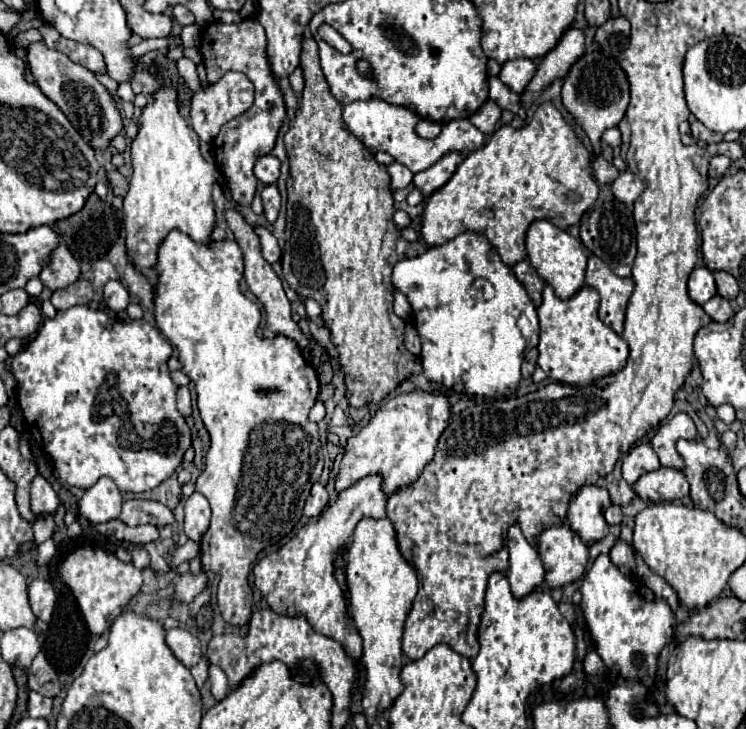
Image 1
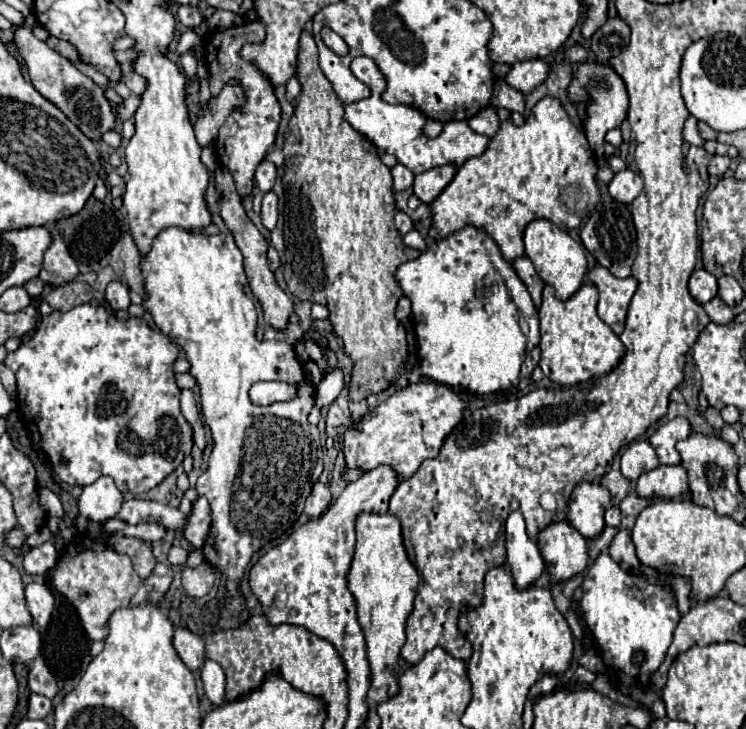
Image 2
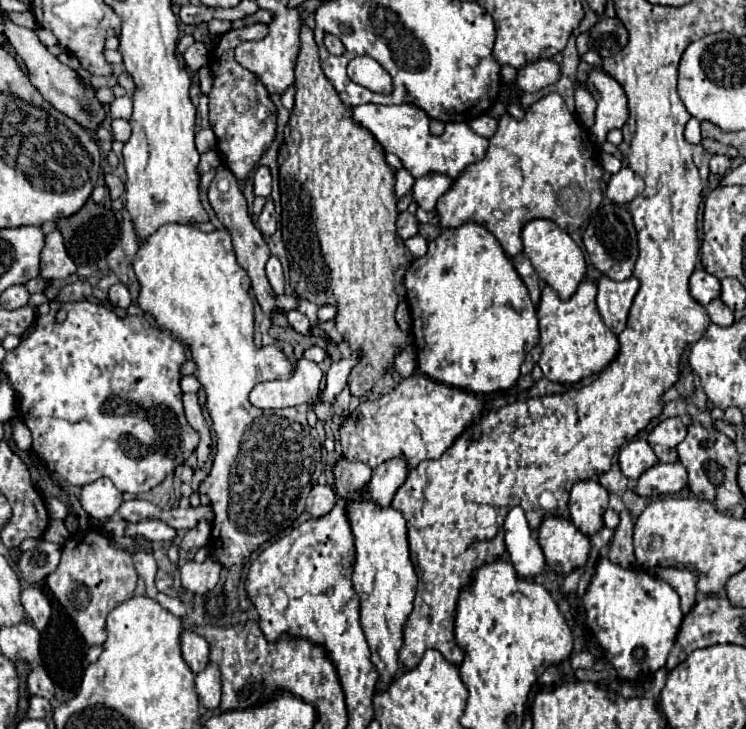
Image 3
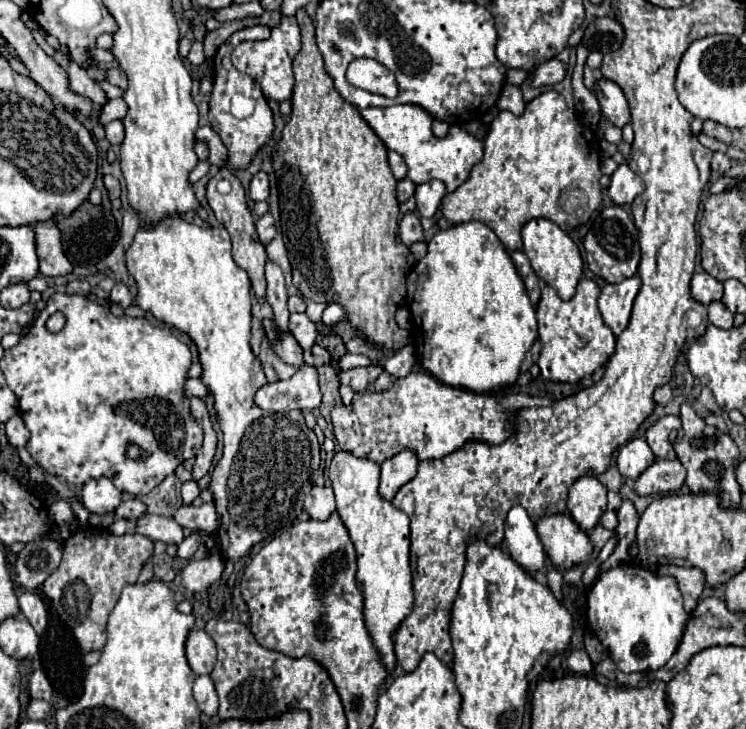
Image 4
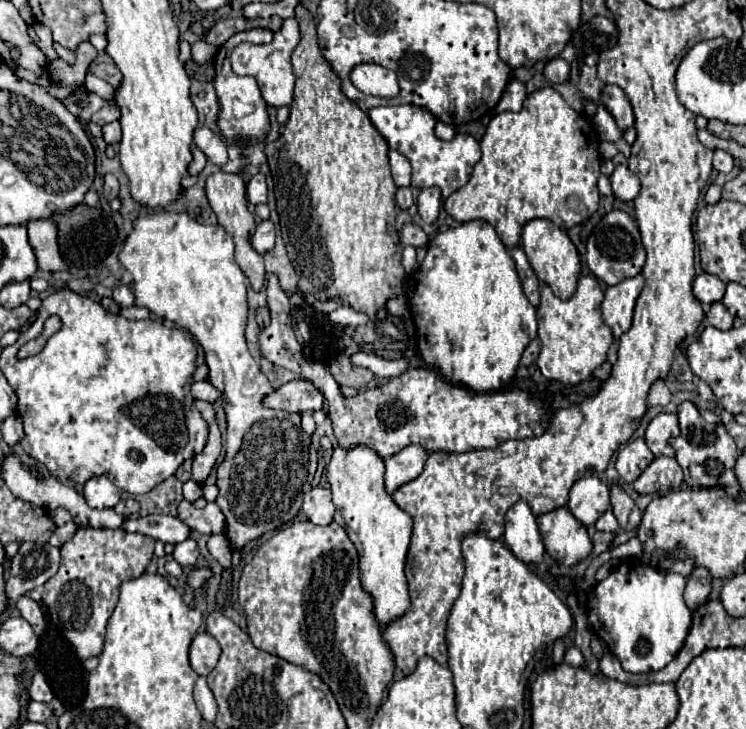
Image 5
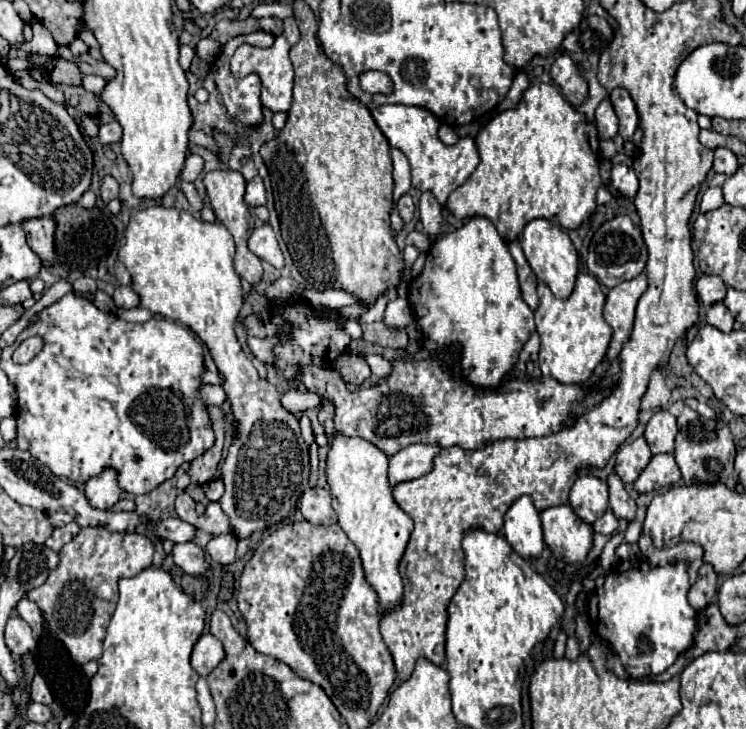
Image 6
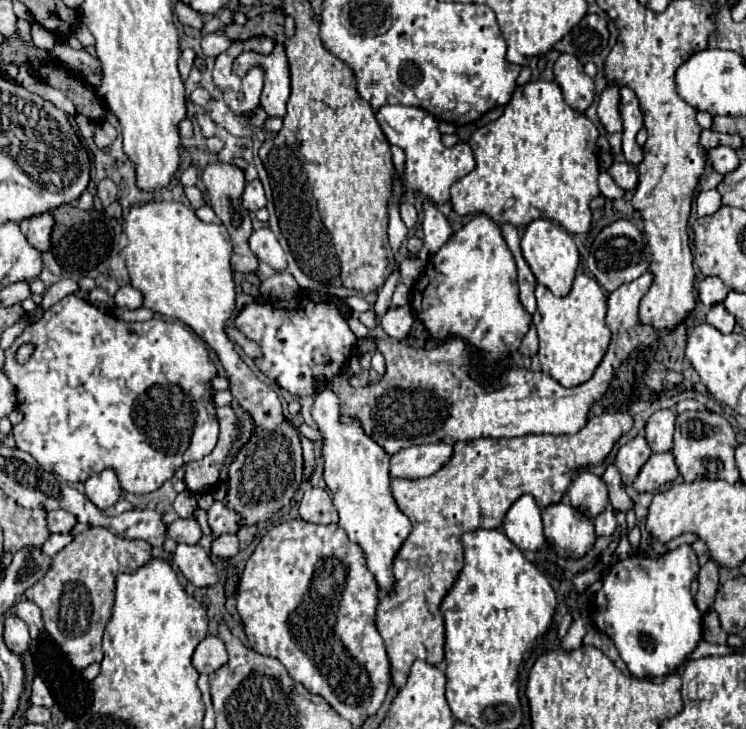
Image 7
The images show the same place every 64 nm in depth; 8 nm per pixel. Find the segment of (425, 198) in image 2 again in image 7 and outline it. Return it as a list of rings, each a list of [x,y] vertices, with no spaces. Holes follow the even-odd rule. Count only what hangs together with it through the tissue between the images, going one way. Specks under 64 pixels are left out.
[[[432,202],[424,204],[424,244],[418,258],[426,261],[426,258],[432,256],[432,252],[438,252],[452,236],[452,228],[448,224],[448,220],[436,210],[436,206]]]

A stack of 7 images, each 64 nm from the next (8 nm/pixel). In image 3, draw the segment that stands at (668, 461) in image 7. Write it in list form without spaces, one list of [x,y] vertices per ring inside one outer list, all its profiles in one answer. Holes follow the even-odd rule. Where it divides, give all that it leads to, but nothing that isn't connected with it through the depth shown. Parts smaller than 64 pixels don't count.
[[[658,462],[638,478],[636,492],[640,496],[666,496],[678,494],[684,486],[686,486],[686,468],[682,466],[682,462],[672,464]]]

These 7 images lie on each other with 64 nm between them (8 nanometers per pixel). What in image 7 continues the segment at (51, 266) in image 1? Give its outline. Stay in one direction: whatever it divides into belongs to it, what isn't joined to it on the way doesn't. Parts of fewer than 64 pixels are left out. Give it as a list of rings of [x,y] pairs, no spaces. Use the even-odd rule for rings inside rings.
[[[44,212],[32,218],[26,218],[20,222],[20,230],[28,238],[28,242],[38,248],[38,250],[48,250],[50,248],[50,232],[54,226],[54,216],[52,212]]]

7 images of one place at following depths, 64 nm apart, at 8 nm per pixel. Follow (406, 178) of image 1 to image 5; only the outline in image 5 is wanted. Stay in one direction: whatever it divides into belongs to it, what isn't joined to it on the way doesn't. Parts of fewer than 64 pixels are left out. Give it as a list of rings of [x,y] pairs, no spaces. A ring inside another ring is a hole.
[[[398,188],[398,192],[396,192],[396,204],[398,204],[400,210],[408,210],[414,204],[412,190],[410,188]]]

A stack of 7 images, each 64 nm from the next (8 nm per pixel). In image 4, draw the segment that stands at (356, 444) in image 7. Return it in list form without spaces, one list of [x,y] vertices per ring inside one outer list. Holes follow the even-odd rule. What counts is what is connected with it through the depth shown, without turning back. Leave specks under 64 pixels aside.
[[[336,452],[328,478],[336,494],[336,512],[344,522],[358,554],[358,588],[364,594],[364,616],[366,626],[372,632],[374,644],[382,654],[382,662],[388,670],[396,666],[392,634],[398,624],[410,614],[412,596],[412,574],[410,574],[410,520],[392,502],[380,496],[380,464],[368,458],[352,456],[350,452]]]

